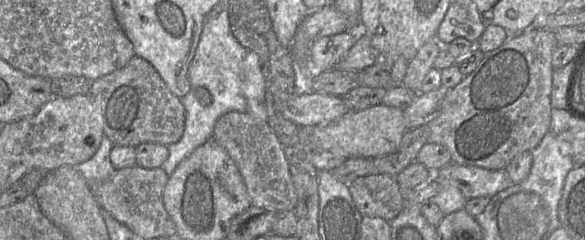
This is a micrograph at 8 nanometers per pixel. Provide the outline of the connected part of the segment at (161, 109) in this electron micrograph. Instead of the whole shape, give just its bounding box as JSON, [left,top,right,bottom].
[89,55,186,147]

